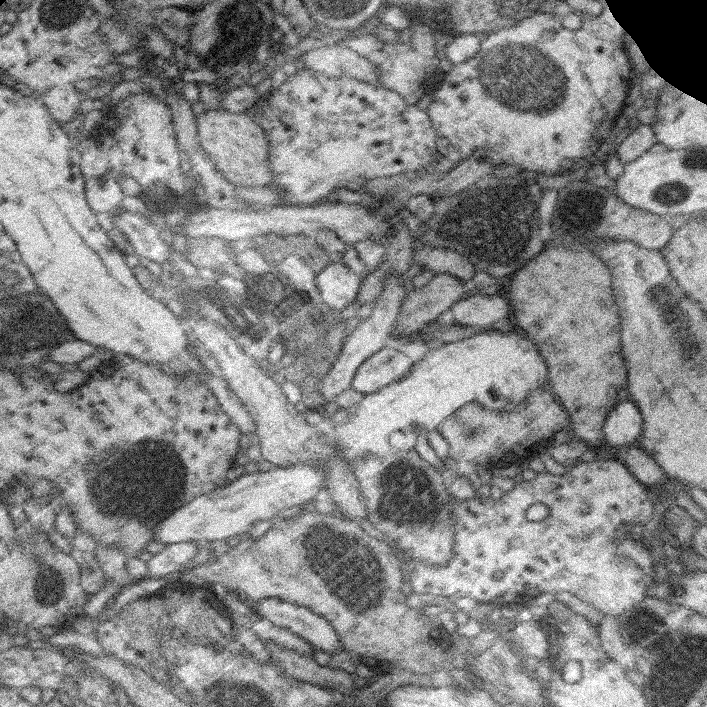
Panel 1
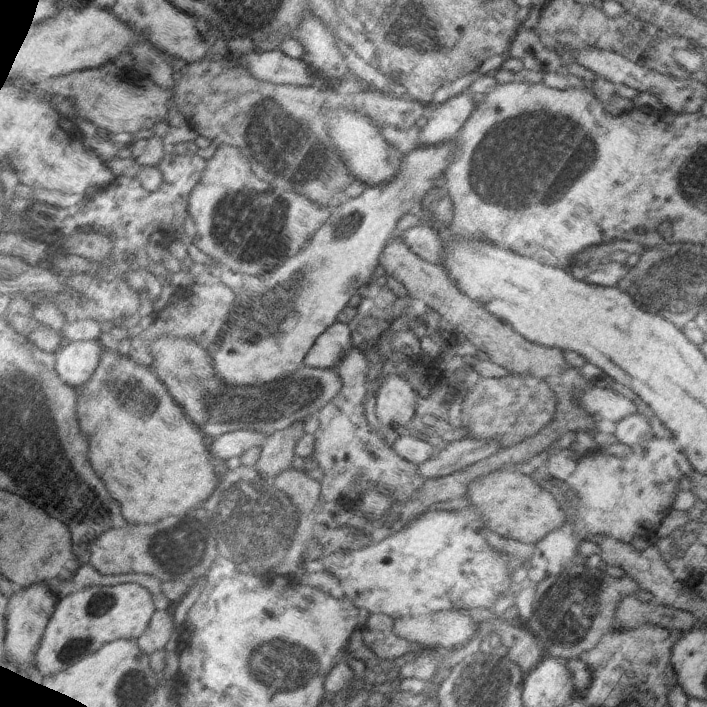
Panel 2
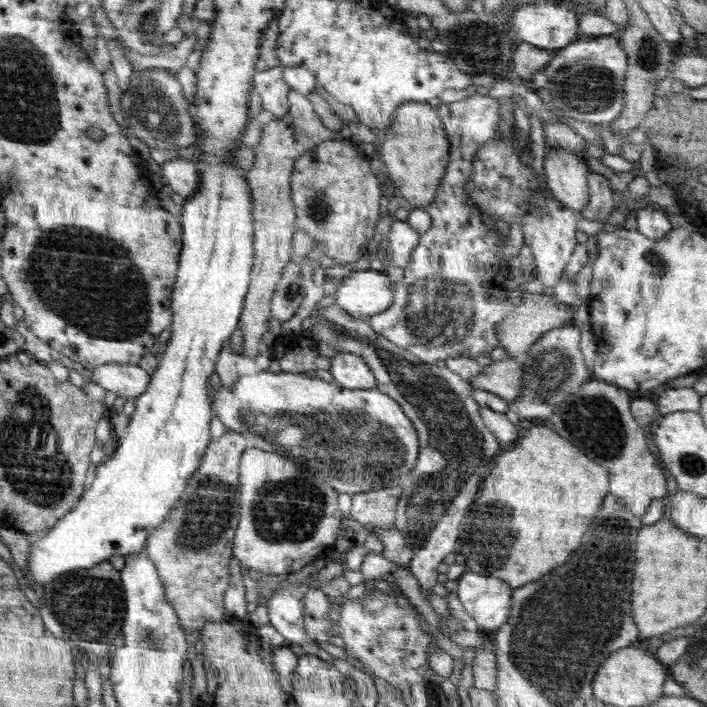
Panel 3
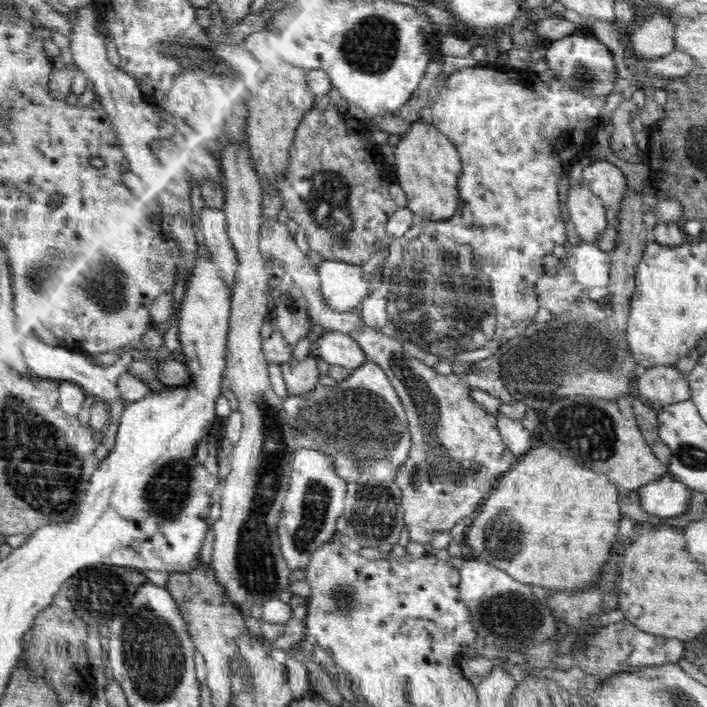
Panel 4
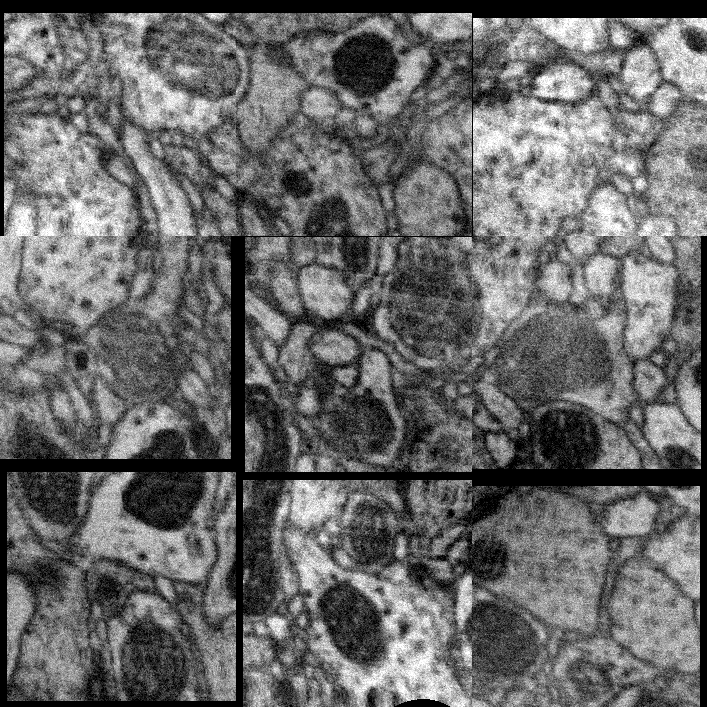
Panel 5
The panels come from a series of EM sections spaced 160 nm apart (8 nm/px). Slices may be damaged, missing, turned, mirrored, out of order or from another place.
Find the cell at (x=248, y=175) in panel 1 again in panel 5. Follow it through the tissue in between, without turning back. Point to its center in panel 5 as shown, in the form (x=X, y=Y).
(x=429, y=209)

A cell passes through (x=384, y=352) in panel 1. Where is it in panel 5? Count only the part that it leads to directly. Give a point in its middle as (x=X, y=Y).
(x=337, y=350)

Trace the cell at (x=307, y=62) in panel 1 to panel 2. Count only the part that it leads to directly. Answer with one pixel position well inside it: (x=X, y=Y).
(x=445, y=629)

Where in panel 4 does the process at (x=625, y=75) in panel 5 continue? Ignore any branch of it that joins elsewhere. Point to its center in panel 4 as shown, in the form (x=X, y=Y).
(x=655, y=39)

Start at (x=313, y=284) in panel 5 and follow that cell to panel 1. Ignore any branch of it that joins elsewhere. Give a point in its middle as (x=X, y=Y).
(x=338, y=285)

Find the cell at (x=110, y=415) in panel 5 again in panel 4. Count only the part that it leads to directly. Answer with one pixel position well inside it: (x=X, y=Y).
(x=48, y=362)

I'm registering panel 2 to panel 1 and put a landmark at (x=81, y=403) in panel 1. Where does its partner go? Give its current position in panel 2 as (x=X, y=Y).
(x=598, y=223)

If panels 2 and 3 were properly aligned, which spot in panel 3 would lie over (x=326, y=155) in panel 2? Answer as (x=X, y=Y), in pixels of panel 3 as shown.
(x=190, y=469)

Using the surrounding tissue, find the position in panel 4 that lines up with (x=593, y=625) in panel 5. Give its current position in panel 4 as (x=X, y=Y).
(x=607, y=604)

